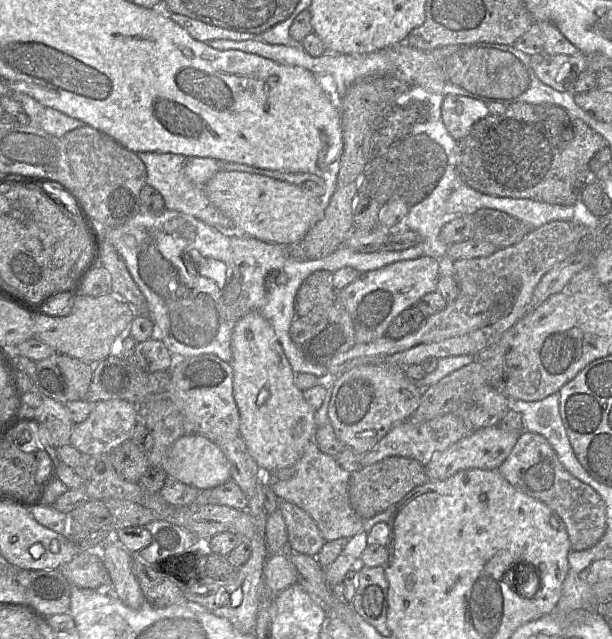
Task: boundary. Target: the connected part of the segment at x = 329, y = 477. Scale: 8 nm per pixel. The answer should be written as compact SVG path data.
M314 440L308 443L295 464L265 474L265 482L279 499L297 505L315 521L325 542L351 538L363 530L363 520L350 505L349 478L350 473L338 464L336 457L321 452Z

